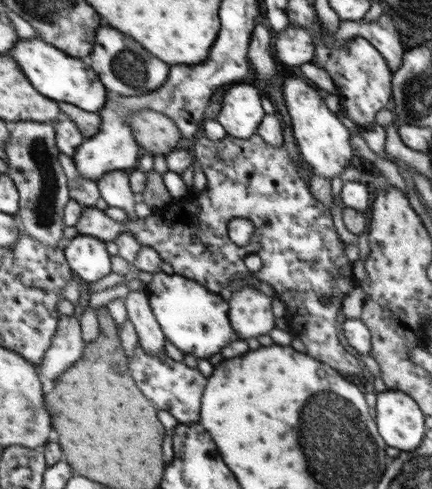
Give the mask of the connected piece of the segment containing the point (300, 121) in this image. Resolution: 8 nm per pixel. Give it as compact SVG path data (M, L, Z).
M294 73L288 74L282 87L284 88L283 99L293 126L293 135L304 165L318 176L330 180L336 174L342 174L347 166L351 166L350 159L354 156L352 145L350 145L350 131L346 129L337 115L326 107L324 93L304 77Z

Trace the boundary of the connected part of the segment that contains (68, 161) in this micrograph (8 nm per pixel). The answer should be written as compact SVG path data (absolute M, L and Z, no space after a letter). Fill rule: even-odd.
M60 152L58 160L67 178L70 199L76 200L83 209L94 208L97 200L101 198L99 188L97 187L97 181L84 178L80 172L78 172L71 156Z

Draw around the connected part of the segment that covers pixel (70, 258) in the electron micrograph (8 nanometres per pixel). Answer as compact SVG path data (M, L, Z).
M78 235L64 245L66 262L74 272L90 284L110 274L110 254L102 239Z

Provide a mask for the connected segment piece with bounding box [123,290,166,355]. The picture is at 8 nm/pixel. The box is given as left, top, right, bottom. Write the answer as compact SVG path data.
M146 290L130 291L123 301L126 305L127 319L133 322L138 333L138 344L149 355L158 354L165 348L166 338L152 312Z

